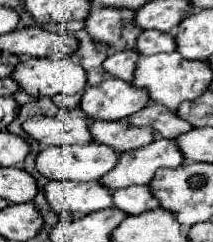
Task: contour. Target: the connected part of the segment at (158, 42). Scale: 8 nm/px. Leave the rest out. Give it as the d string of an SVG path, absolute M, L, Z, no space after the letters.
M142 31L142 35L136 41L136 51L140 55L156 55L156 53L172 53L176 49L174 37L170 33L158 33L158 31Z

